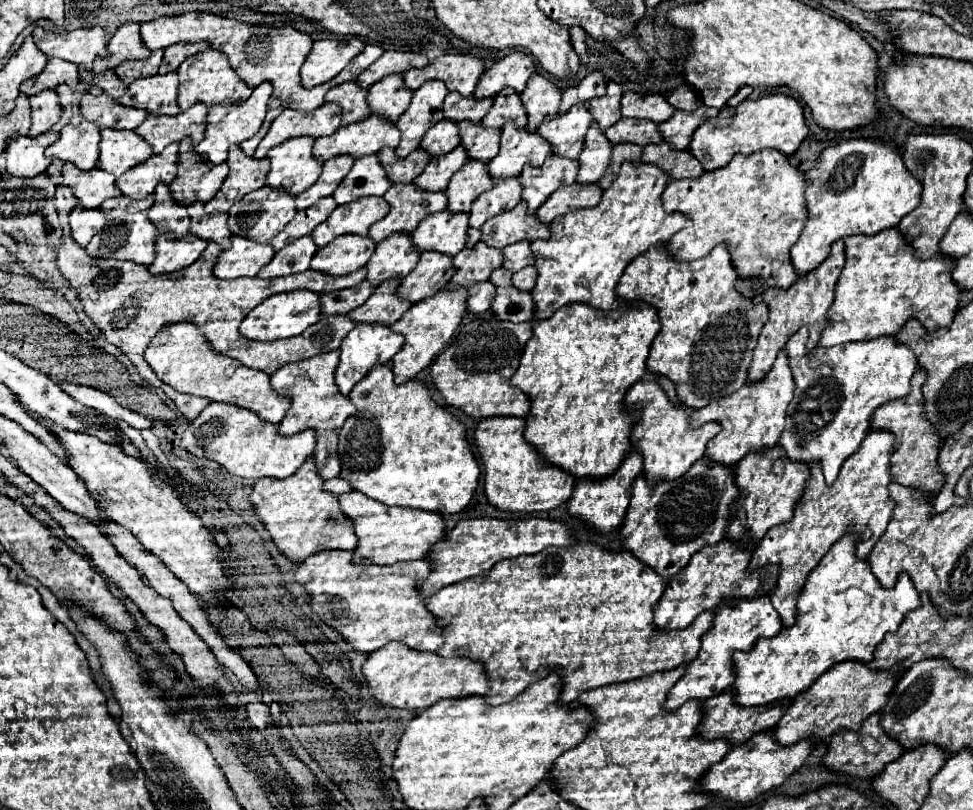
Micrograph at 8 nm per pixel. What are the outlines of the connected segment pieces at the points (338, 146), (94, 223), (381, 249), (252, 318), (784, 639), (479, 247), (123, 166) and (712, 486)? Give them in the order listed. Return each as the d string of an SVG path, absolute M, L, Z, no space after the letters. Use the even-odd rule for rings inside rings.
M369 117L363 123L353 123L351 127L339 127L335 135L315 139L313 157L327 161L339 155L351 155L353 159L375 155L383 147L399 145L399 129L393 123L381 121L379 117Z
M75 207L69 215L69 225L71 225L71 237L81 245L85 247L91 237L103 229L103 225L107 223L105 219L105 213L95 209L95 211L83 211L81 207Z
M391 235L391 239L379 243L371 255L367 263L367 281L377 287L387 279L403 279L413 271L417 261L419 253L411 247L411 237Z
M291 291L291 293L279 293L271 299L265 299L259 303L247 319L239 325L239 333L245 339L251 341L277 341L277 339L289 339L295 335L301 335L307 327L319 321L319 295L311 291Z
M869 531L859 535L845 535L839 543L831 547L831 551L821 559L819 567L815 567L797 599L797 619L795 625L781 629L779 635L771 639L761 639L751 653L735 651L733 655L733 673L735 681L731 691L735 695L735 703L741 707L763 707L775 703L779 699L793 699L799 693L807 691L819 675L841 661L861 661L869 663L873 659L875 647L883 641L885 633L895 633L907 611L919 607L919 593L915 591L911 579L903 573L897 579L895 589L883 589L879 581L873 577L867 561L859 561L855 557L857 539L867 539Z
M479 241L473 249L463 249L451 261L455 275L449 281L451 289L471 287L475 283L487 281L491 271L501 267L501 251L491 251L483 241Z
M101 131L99 143L99 163L97 167L113 173L115 177L123 175L127 169L145 163L151 157L151 149L135 131Z
M703 459L701 463L695 463L683 479L659 483L655 491L647 487L645 479L637 477L627 517L619 529L621 545L667 581L685 569L697 551L715 545L725 537L731 513L729 507L737 495L739 489L733 483L733 471L719 471L719 467L711 471L711 467L703 467Z

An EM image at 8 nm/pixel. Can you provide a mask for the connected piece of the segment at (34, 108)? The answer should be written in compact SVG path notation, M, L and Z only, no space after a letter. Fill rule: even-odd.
M41 91L29 99L31 103L31 131L29 137L39 137L59 121L59 103L55 91Z

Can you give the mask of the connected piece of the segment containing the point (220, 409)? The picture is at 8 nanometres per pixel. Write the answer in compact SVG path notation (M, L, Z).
M209 403L195 421L191 421L181 437L181 447L197 459L217 461L223 471L243 479L273 477L285 479L299 469L307 457L313 455L315 431L303 431L299 435L283 437L277 433L277 425L263 423L251 411L231 407L225 403Z

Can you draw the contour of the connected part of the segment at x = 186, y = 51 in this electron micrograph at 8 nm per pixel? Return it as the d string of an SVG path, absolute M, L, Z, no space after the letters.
M177 43L177 45L171 45L165 49L165 55L163 55L163 61L161 61L161 67L159 67L159 73L171 73L171 71L177 71L177 67L191 55L195 53L201 53L207 49L207 43Z

